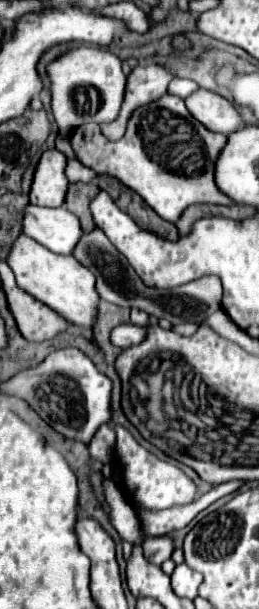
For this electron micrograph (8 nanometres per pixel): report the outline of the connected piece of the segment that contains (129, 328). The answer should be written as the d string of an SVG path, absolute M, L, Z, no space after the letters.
M122 324L112 330L110 340L112 340L112 344L116 344L120 348L130 348L130 346L140 344L146 336L148 336L148 328L134 326L134 324Z

